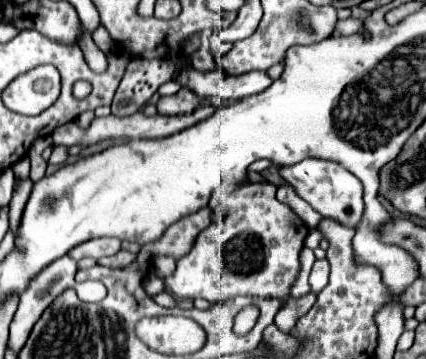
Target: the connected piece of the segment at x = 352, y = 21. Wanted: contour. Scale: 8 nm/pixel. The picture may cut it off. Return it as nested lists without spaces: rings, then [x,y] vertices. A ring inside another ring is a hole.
[[[346,18],[346,20],[338,20],[336,30],[332,36],[350,36],[356,32],[356,22],[362,22],[362,36],[368,40],[370,34],[364,30],[364,20],[362,18]]]

